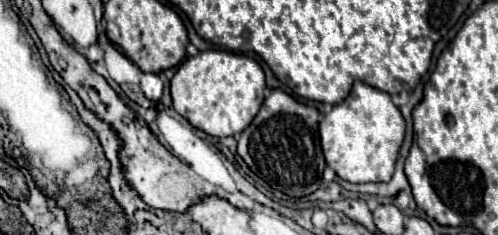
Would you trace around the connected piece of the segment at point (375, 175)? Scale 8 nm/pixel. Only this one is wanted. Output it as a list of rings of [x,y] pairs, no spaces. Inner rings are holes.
[[[354,83],[344,103],[334,105],[320,121],[322,153],[330,169],[350,183],[390,181],[398,157],[398,149],[404,139],[404,117],[392,103],[390,95],[378,91],[366,83]]]

